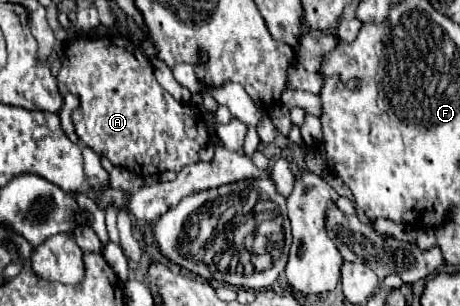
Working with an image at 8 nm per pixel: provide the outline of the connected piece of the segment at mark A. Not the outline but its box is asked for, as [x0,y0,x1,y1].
[58,36,208,176]

